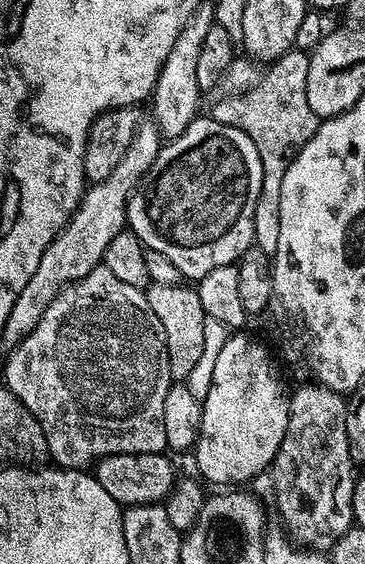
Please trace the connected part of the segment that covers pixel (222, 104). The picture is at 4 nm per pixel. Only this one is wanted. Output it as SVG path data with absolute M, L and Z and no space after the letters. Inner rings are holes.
M296 48L289 50L275 61L268 63L269 70L258 77L250 90L229 92L214 104L211 117L219 124L239 128L251 136L255 152L263 164L263 184L259 200L255 200L255 220L253 221L253 241L259 249L270 256L277 251L279 244L279 195L283 193L283 176L295 160L295 156L315 136L319 120L307 104L307 68L309 54Z

